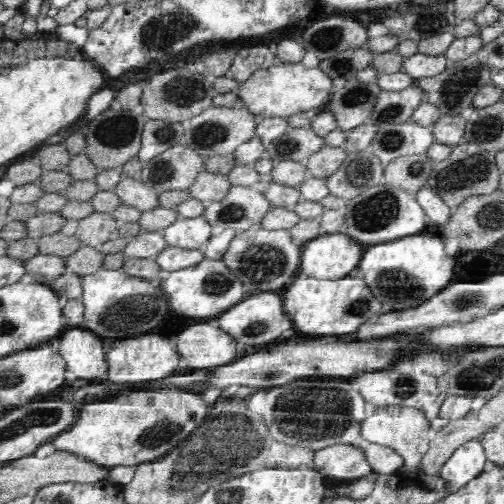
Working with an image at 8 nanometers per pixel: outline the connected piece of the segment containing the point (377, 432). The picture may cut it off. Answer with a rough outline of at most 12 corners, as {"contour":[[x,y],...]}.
{"contour":[[416,406],[378,408],[362,437],[421,468],[435,433]]}

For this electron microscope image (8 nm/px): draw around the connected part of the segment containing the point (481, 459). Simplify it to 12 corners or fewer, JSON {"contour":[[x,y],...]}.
{"contour":[[479,439],[463,442],[442,466],[451,494],[487,466]]}

